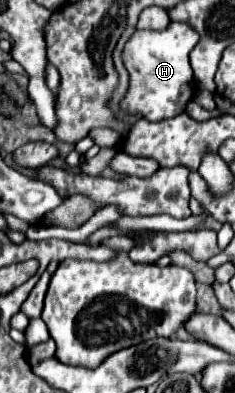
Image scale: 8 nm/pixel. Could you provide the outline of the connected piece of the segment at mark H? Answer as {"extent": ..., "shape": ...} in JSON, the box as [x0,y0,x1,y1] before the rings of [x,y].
{"extent":[122,22,198,120],"shape":[[[172,22],[164,30],[136,30],[126,42],[122,60],[130,72],[130,92],[122,108],[138,112],[146,120],[166,120],[186,110],[188,100],[194,96],[194,76],[190,66],[190,50],[196,46],[198,34],[182,22]]]}

